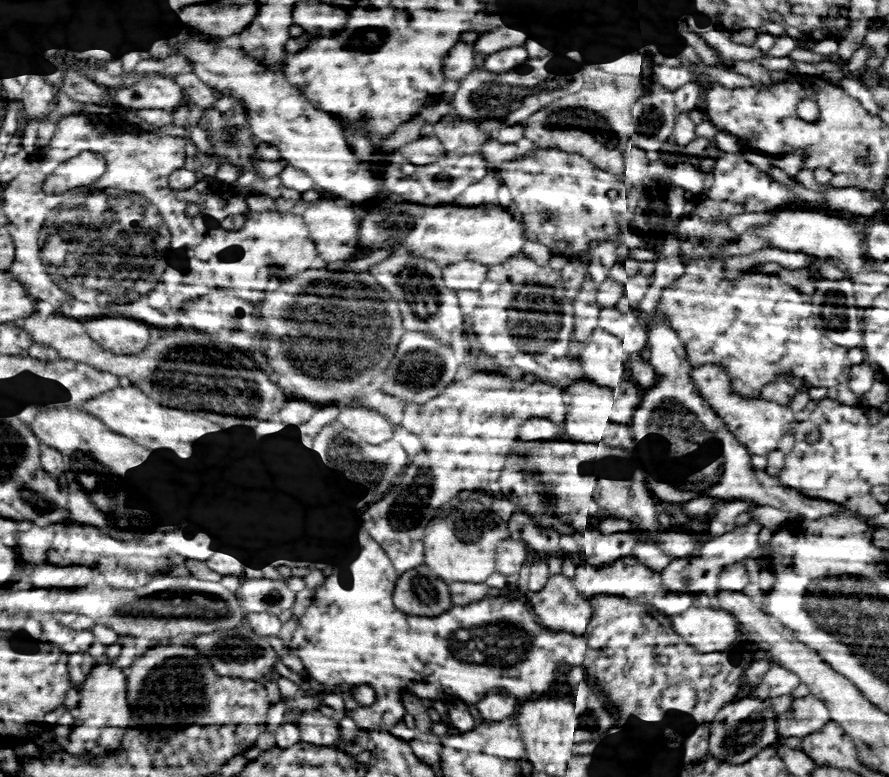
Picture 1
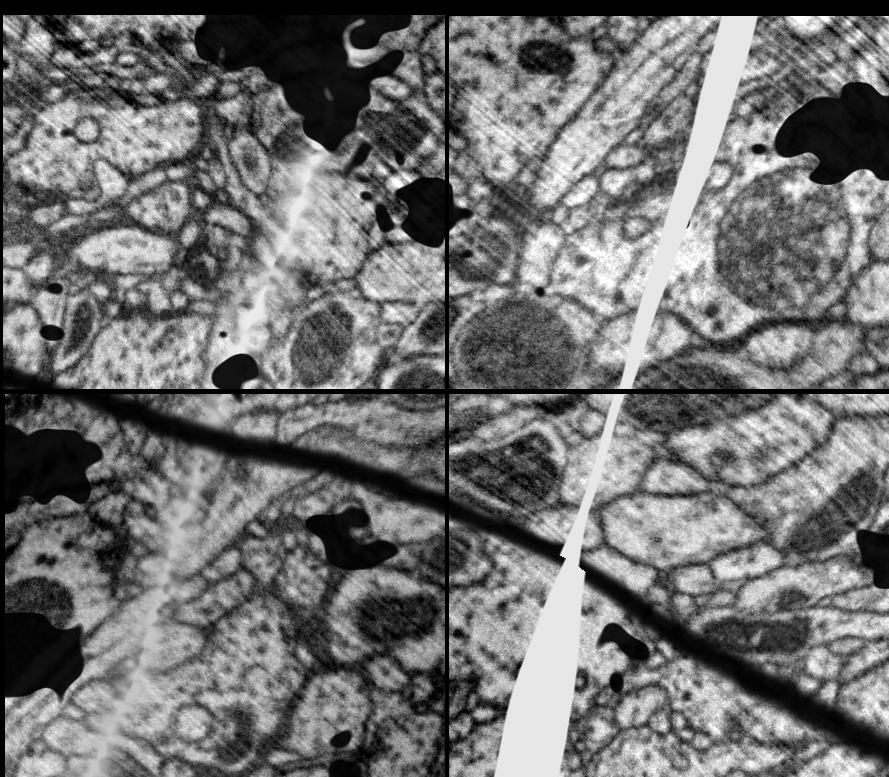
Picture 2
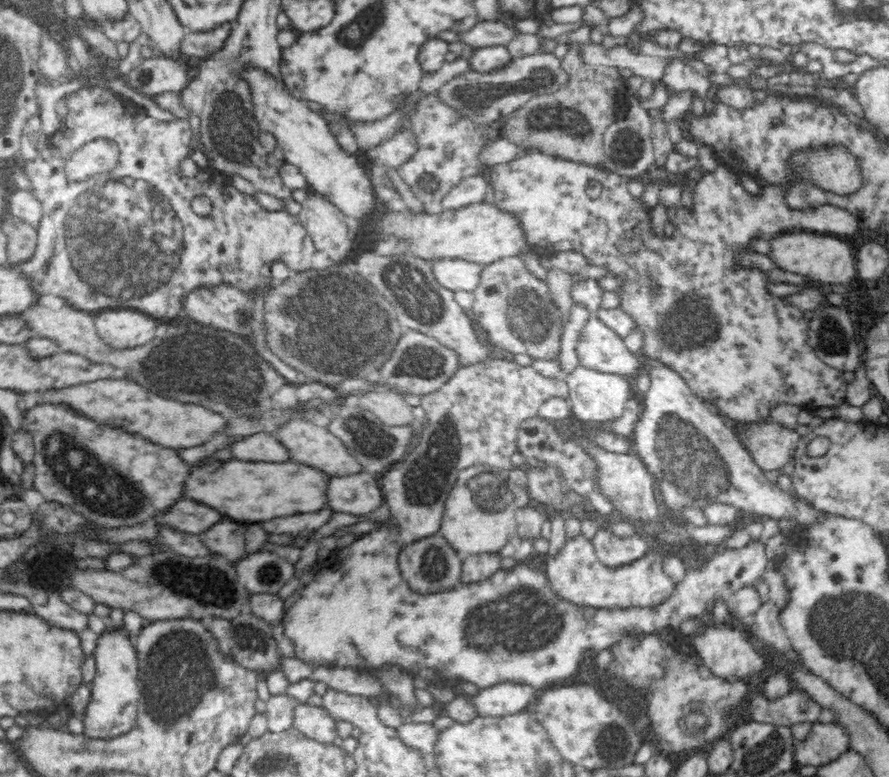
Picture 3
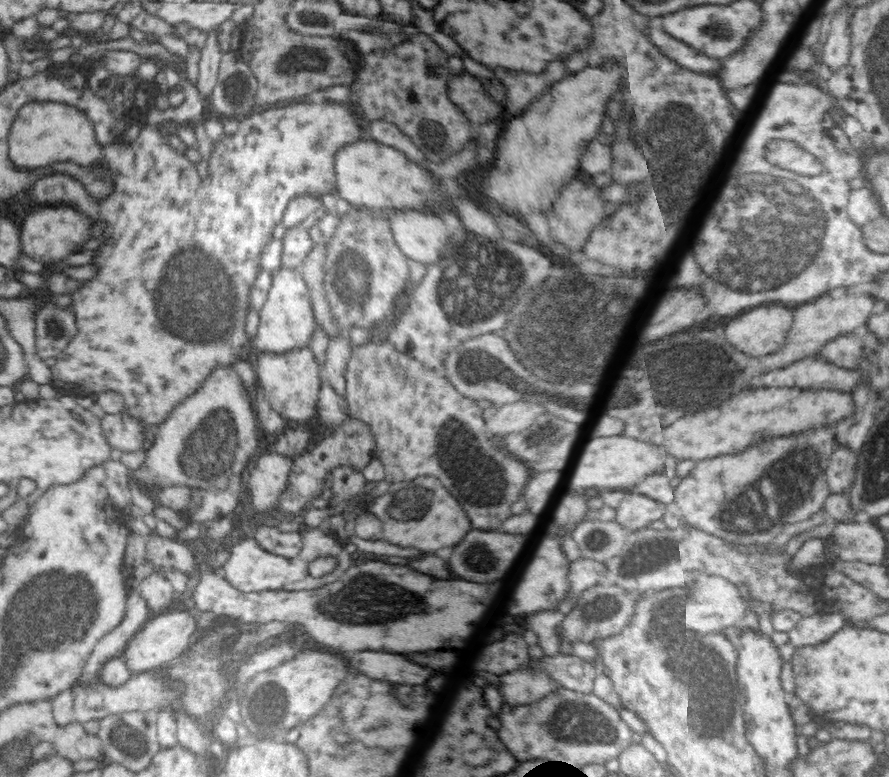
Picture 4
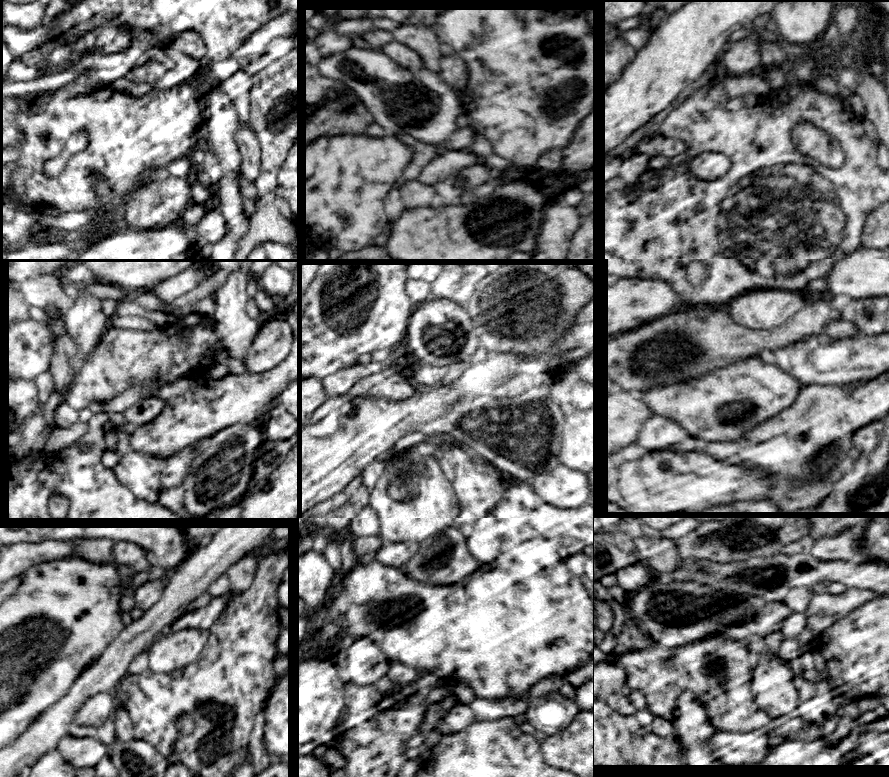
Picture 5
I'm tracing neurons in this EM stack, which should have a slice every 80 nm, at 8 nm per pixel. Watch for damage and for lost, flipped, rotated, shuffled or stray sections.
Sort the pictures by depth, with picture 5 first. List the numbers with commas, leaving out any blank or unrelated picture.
5, 2, 1, 3, 4

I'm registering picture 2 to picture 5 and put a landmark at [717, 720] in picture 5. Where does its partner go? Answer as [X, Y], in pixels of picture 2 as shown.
[766, 725]

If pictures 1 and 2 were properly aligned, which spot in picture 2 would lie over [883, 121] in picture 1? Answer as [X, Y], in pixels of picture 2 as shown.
[16, 137]

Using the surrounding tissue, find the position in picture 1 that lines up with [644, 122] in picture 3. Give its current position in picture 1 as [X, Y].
[670, 97]

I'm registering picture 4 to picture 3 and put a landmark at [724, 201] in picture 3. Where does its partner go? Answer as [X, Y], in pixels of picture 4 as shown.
[148, 163]

